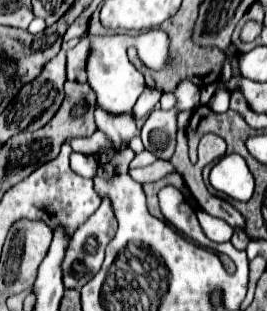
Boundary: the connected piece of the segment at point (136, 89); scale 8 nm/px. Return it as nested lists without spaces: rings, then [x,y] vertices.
[[[128,35],[92,37],[92,41],[90,41],[90,57],[86,61],[88,85],[90,85],[90,89],[94,89],[98,103],[110,113],[130,111],[146,87],[144,75],[130,63],[130,59],[126,55],[128,47],[130,47]]]

